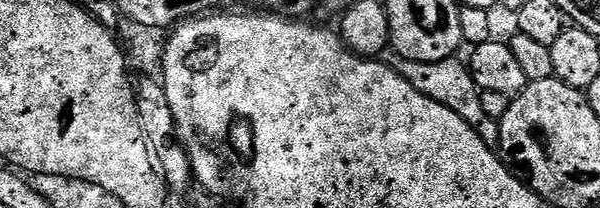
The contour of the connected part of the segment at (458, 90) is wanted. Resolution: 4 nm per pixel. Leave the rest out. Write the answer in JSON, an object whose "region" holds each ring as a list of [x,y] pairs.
{"region":[[[392,50],[384,51],[381,60],[387,66],[392,67],[409,84],[413,85],[417,92],[429,96],[430,99],[437,100],[438,103],[445,104],[457,116],[461,116],[477,132],[481,140],[485,141],[488,147],[491,149],[498,147],[500,140],[499,123],[496,119],[485,116],[485,112],[482,111],[480,98],[482,91],[473,80],[466,63],[461,64],[460,59],[457,58],[437,62],[409,61]]]}

